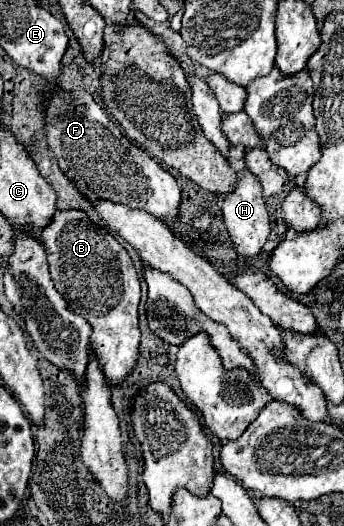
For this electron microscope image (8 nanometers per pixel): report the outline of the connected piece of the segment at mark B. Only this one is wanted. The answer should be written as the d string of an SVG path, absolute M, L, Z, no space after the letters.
M57 209L51 223L41 231L55 289L67 299L69 309L79 313L93 327L91 349L111 389L119 387L139 361L139 299L141 279L127 253L113 233L95 225L83 209Z

